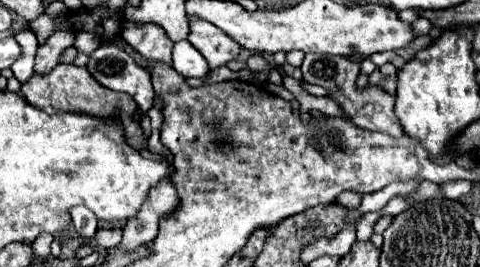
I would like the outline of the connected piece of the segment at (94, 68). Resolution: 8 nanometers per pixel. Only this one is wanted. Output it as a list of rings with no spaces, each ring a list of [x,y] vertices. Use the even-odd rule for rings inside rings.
[[[98,45],[96,51],[90,53],[90,61],[86,65],[86,69],[90,71],[90,75],[106,89],[112,89],[112,91],[120,91],[120,93],[128,93],[140,107],[142,115],[140,125],[144,131],[146,139],[151,135],[151,122],[148,116],[148,109],[154,105],[154,89],[152,89],[152,81],[150,81],[150,75],[146,69],[138,67],[134,63],[134,59],[122,51],[120,47],[116,45]]]

